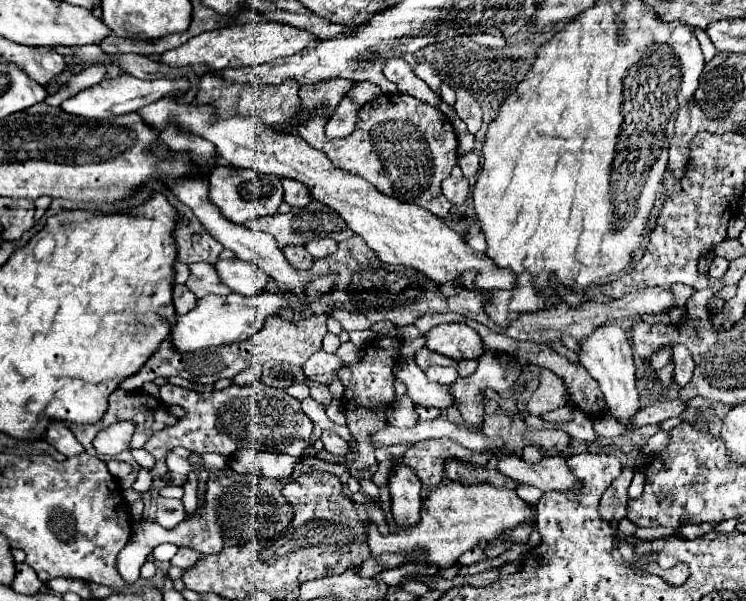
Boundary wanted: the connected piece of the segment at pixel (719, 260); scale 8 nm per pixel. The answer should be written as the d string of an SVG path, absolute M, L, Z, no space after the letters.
M716 257L716 259L712 261L712 265L710 265L710 273L708 273L708 275L720 279L720 277L724 277L724 273L728 271L728 265L730 265L728 259L724 259L724 257Z

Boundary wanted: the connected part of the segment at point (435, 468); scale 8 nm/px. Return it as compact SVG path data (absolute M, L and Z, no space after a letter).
M428 439L410 447L402 461L416 471L424 489L434 489L444 481L444 459L448 457L456 457L474 465L486 465L490 459L488 453L470 451L450 439Z

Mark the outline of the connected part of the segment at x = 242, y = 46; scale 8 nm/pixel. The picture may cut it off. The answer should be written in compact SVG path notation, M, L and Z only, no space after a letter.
M262 21L256 25L230 25L214 31L200 33L192 37L188 43L162 53L162 63L170 67L182 67L182 65L208 65L210 69L226 69L226 67L254 67L262 63L270 63L280 57L296 55L300 49L314 45L318 39L312 31L298 29L286 23L274 23L274 21Z

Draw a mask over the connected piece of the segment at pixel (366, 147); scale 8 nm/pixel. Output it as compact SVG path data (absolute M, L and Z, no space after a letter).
M402 93L380 95L358 111L356 129L344 139L324 135L324 119L314 117L298 127L298 135L324 151L330 161L370 181L378 191L406 203L416 203L436 217L444 217L452 203L442 195L440 183L458 163L458 139L450 119L436 107Z

